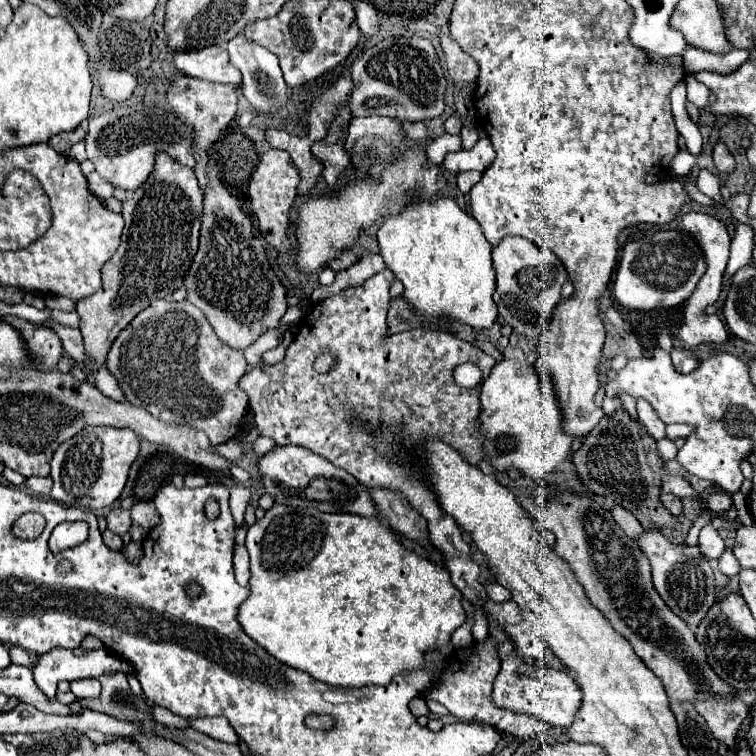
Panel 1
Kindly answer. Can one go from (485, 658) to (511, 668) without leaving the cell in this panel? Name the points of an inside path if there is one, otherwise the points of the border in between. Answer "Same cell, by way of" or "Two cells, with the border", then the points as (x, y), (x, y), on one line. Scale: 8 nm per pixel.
Two cells, with the border (491, 633), (499, 640), (499, 655), (502, 661), (501, 670), (494, 682), (492, 692), (494, 702), (500, 708), (536, 717)

